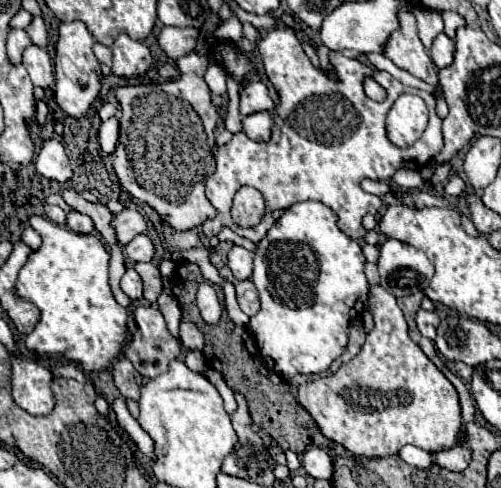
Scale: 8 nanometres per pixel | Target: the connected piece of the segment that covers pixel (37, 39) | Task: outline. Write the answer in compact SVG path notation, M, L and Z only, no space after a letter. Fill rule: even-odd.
M33 18L31 26L27 28L27 34L31 36L33 44L37 44L41 48L47 48L47 26L43 24L41 18Z

